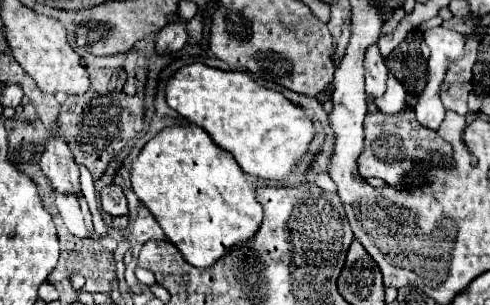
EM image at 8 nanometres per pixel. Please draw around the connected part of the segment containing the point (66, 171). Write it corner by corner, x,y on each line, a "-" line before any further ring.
62,139
46,141
46,151
40,159
40,167
58,193
70,193
76,197
82,195
78,163
72,159
72,153

